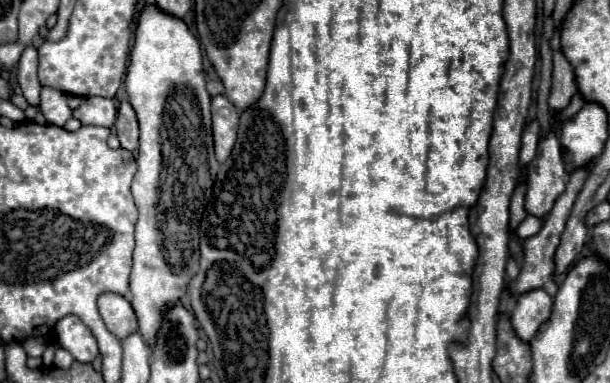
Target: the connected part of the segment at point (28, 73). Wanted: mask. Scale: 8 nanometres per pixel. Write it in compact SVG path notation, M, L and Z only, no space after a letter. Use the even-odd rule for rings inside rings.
M33 45L25 47L19 65L17 65L17 81L23 89L25 99L31 105L39 105L39 93L41 93L41 85L37 79L37 49Z

